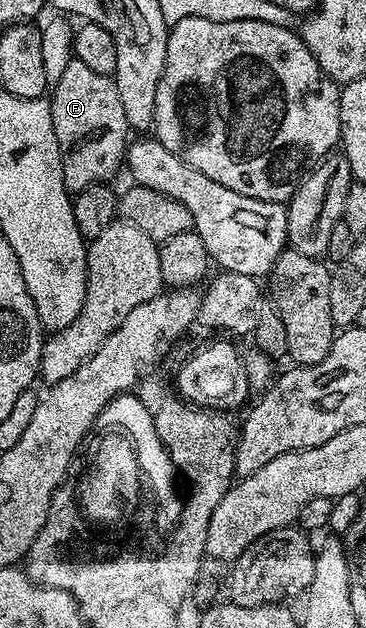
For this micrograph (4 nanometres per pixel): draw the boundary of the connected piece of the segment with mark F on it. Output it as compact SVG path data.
M72 60L53 85L49 94L53 132L57 132L57 144L61 148L61 168L68 191L78 192L98 182L111 180L124 165L129 145L129 127L125 120L125 108L121 105L121 92L117 92L114 77L91 71L87 65Z

